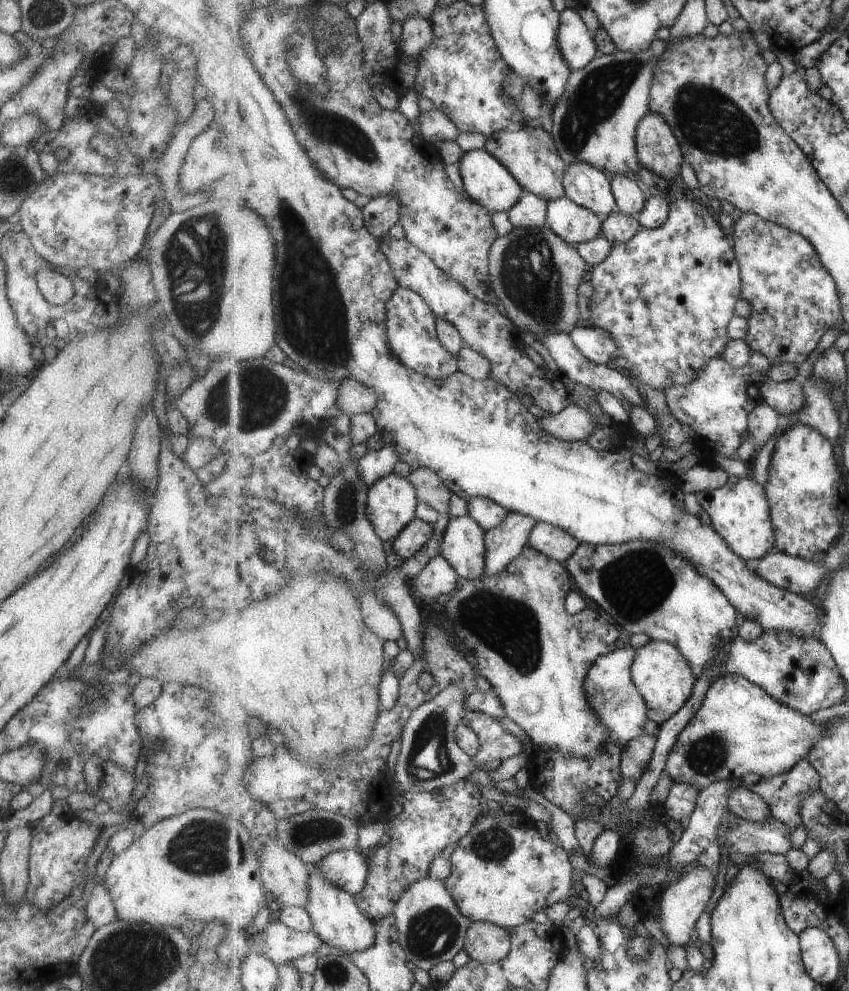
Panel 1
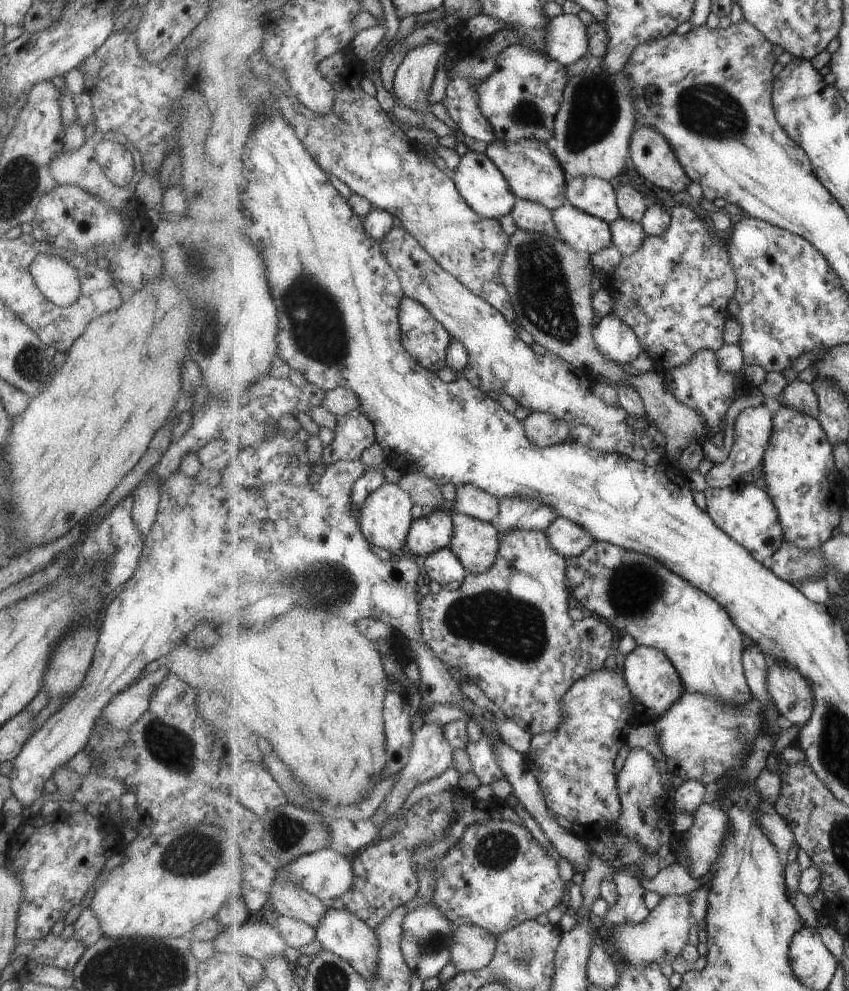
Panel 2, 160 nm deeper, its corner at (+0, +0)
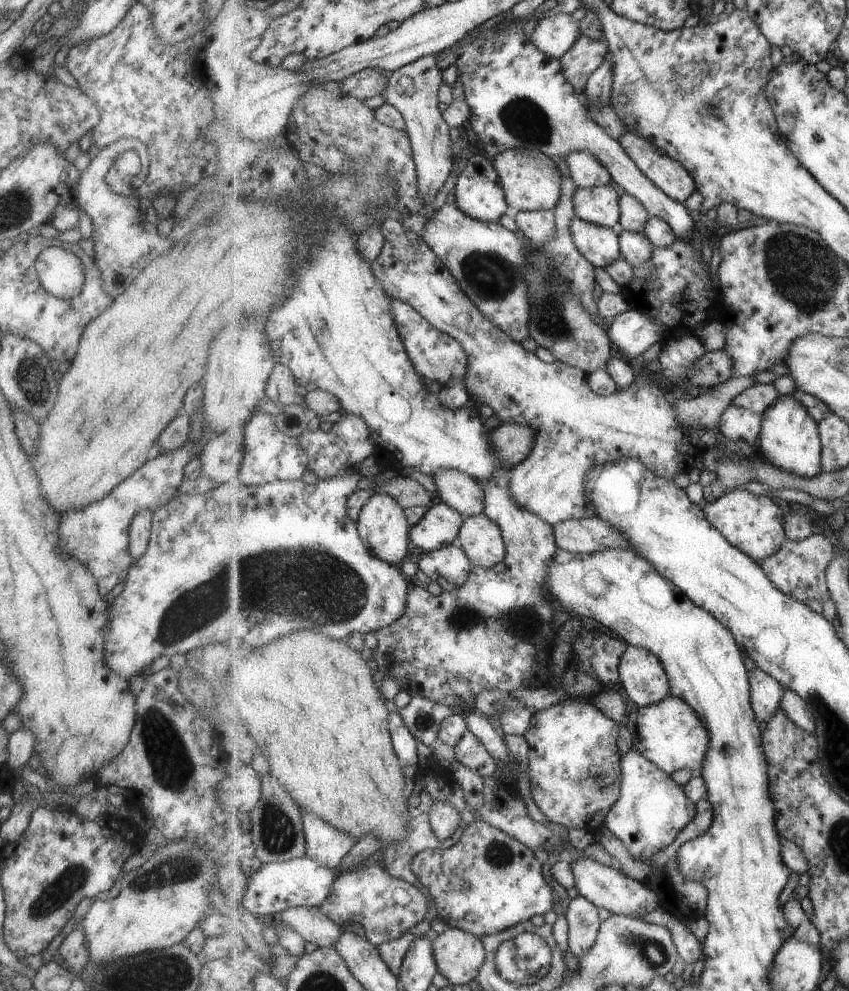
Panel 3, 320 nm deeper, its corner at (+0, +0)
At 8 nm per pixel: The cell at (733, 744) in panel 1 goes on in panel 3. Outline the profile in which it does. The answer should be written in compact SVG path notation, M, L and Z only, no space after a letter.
M669 696L649 706L637 707L626 717L626 726L637 736L631 748L645 755L661 770L673 774L680 768L689 769L693 774L701 774L710 747L708 727L698 712L682 698Z

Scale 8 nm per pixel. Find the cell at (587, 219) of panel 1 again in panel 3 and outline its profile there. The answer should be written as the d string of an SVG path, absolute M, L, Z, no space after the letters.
M575 218L572 221L572 235L577 248L597 268L607 270L609 265L622 257L620 235L616 228Z

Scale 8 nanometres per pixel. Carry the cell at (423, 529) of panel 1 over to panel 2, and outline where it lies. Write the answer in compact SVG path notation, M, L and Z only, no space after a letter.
M435 509L429 516L414 519L406 545L415 556L425 556L436 550L449 547L456 524L446 511Z

